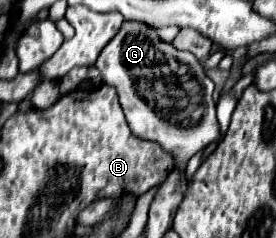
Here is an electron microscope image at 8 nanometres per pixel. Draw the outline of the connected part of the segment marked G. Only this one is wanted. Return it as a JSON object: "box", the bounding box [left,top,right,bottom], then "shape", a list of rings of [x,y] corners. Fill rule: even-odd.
{"box":[95,21,221,163],"shape":[[[125,21],[117,35],[99,53],[95,67],[101,71],[103,81],[117,89],[119,103],[133,135],[159,143],[165,151],[173,153],[175,163],[181,159],[187,161],[197,151],[221,141],[215,103],[211,99],[213,81],[205,75],[205,69],[195,55],[177,51],[171,43],[161,41],[157,31],[147,29],[153,27]],[[153,77],[161,77],[165,87],[153,85]]]}

